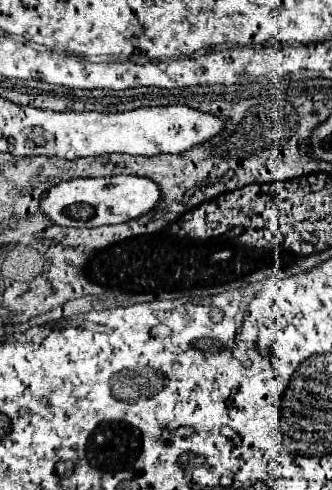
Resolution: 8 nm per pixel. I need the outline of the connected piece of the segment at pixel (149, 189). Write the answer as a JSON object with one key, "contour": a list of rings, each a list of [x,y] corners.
{"contour":[[[115,175],[97,179],[71,179],[55,185],[41,199],[41,211],[61,227],[99,227],[137,219],[161,201],[161,189],[155,181],[135,175]]]}

